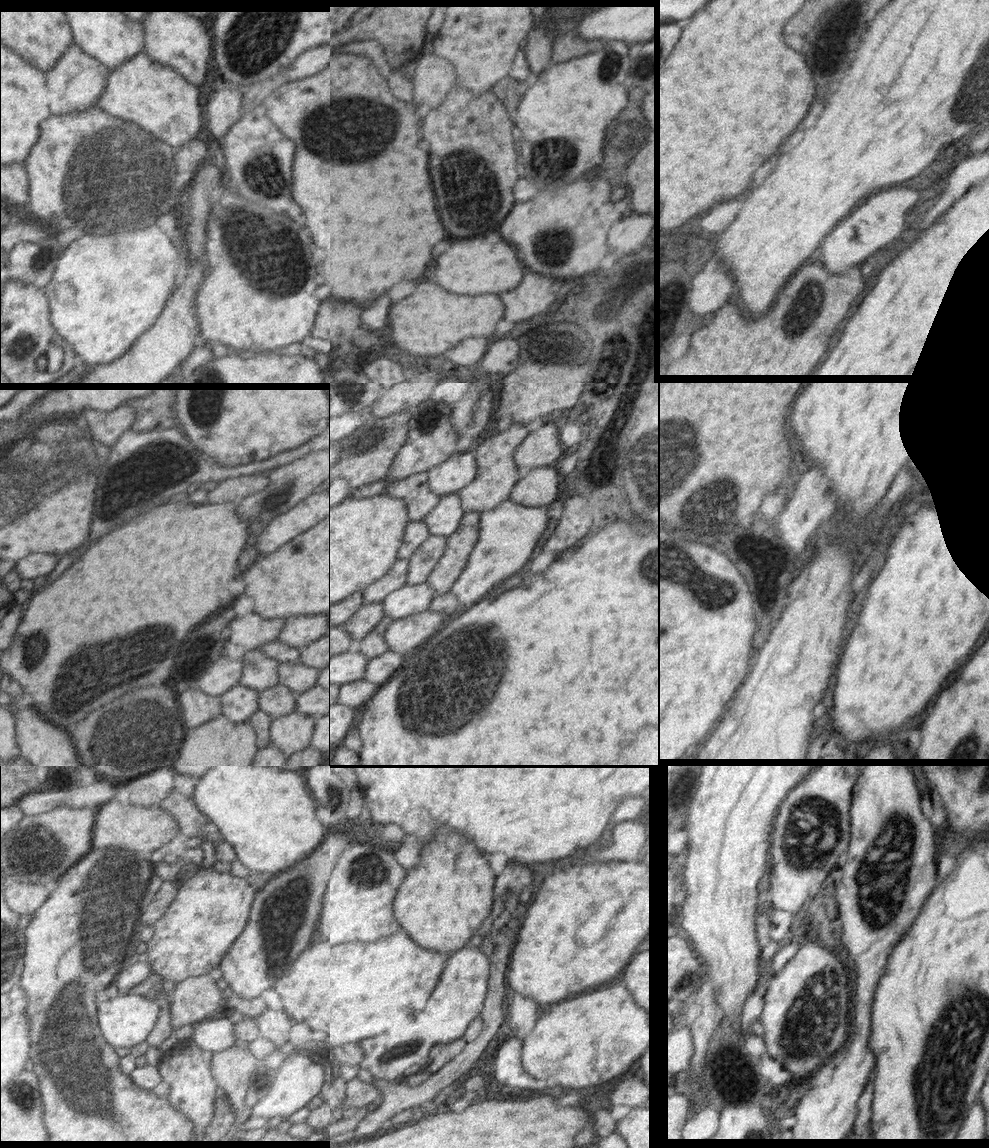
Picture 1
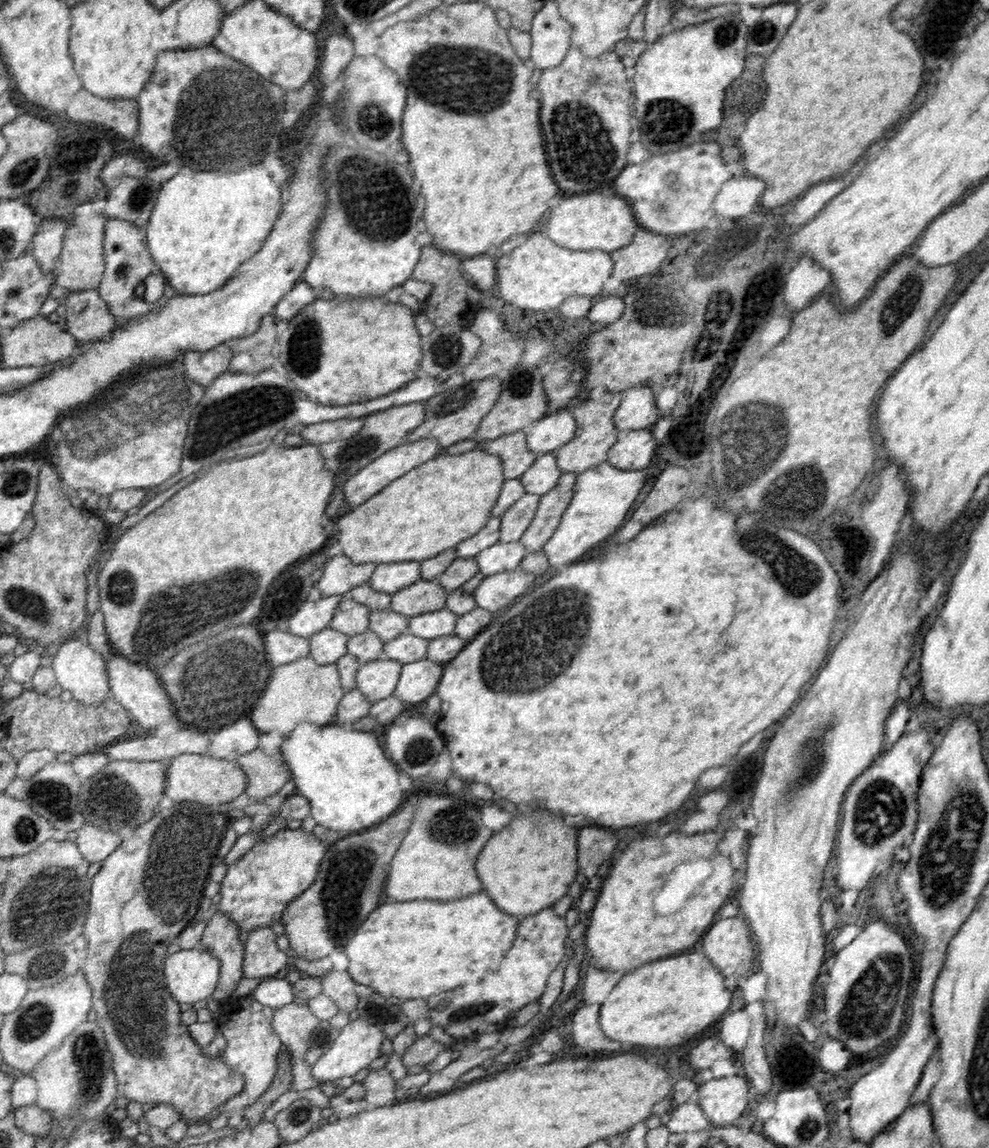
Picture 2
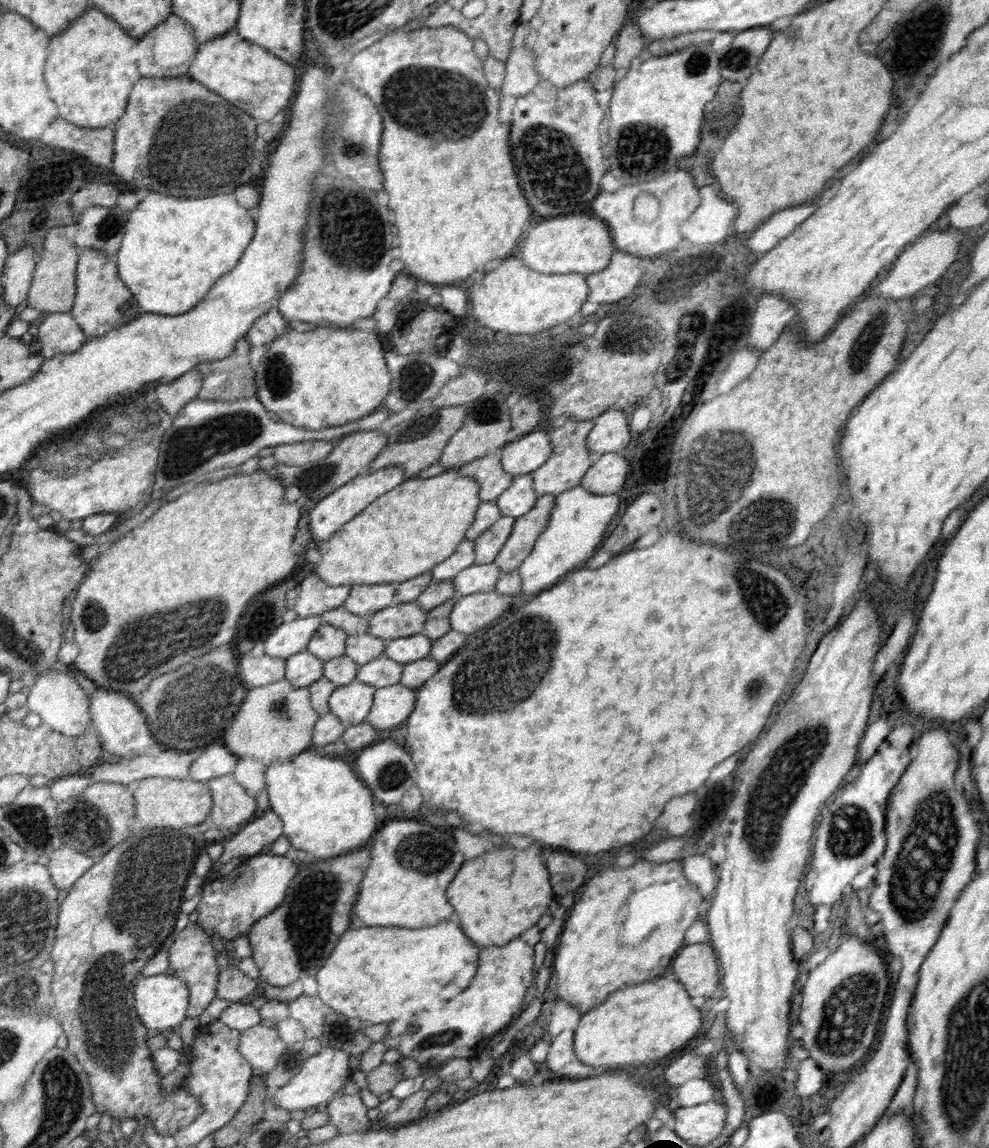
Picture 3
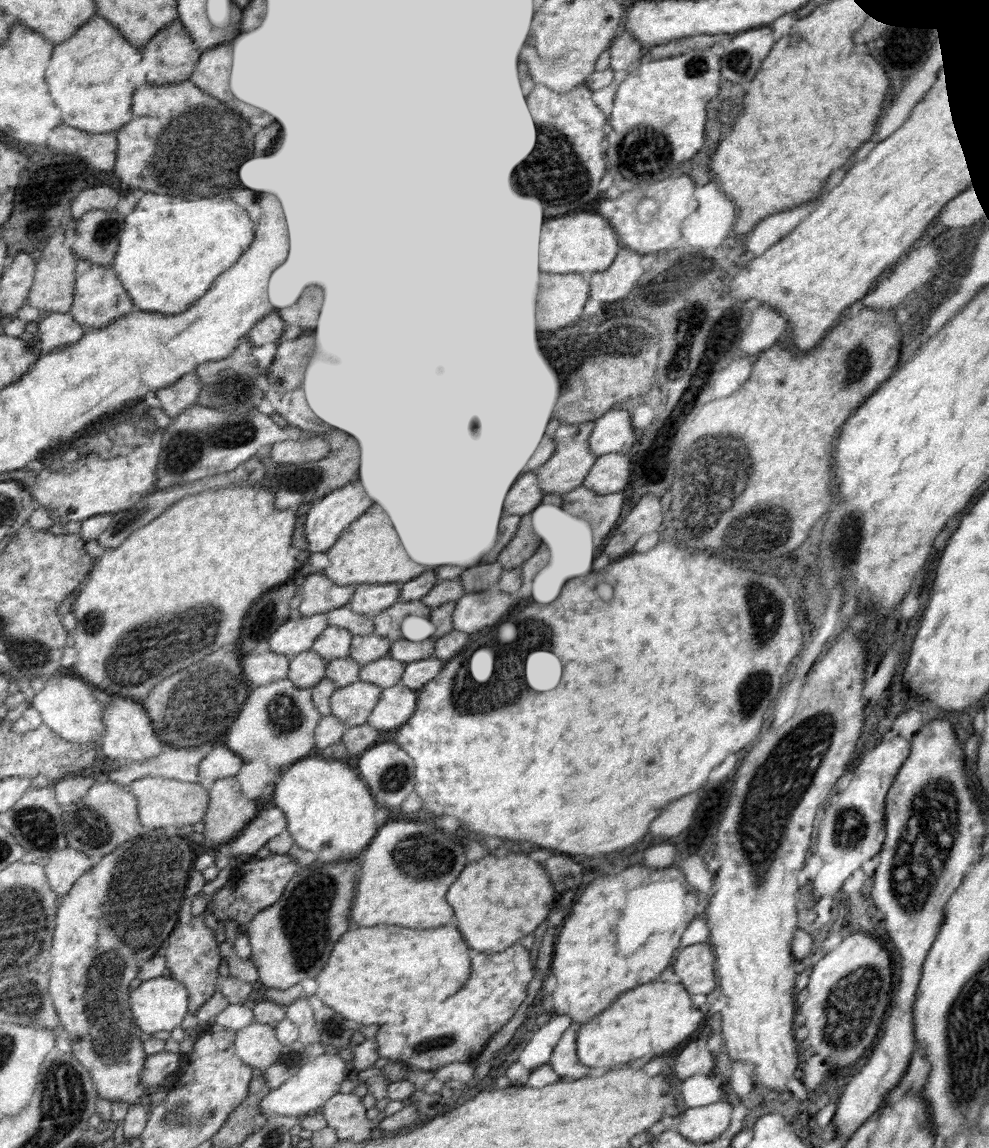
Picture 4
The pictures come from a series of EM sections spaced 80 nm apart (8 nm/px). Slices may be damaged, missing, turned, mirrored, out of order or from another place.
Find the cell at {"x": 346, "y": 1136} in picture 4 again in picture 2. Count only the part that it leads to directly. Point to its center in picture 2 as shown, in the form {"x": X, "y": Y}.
{"x": 380, "y": 1087}

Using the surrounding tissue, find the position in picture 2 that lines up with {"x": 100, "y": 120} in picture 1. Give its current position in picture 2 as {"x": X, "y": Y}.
{"x": 210, "y": 53}

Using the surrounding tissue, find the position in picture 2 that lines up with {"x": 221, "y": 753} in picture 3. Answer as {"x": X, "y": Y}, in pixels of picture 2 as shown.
{"x": 250, "y": 730}

